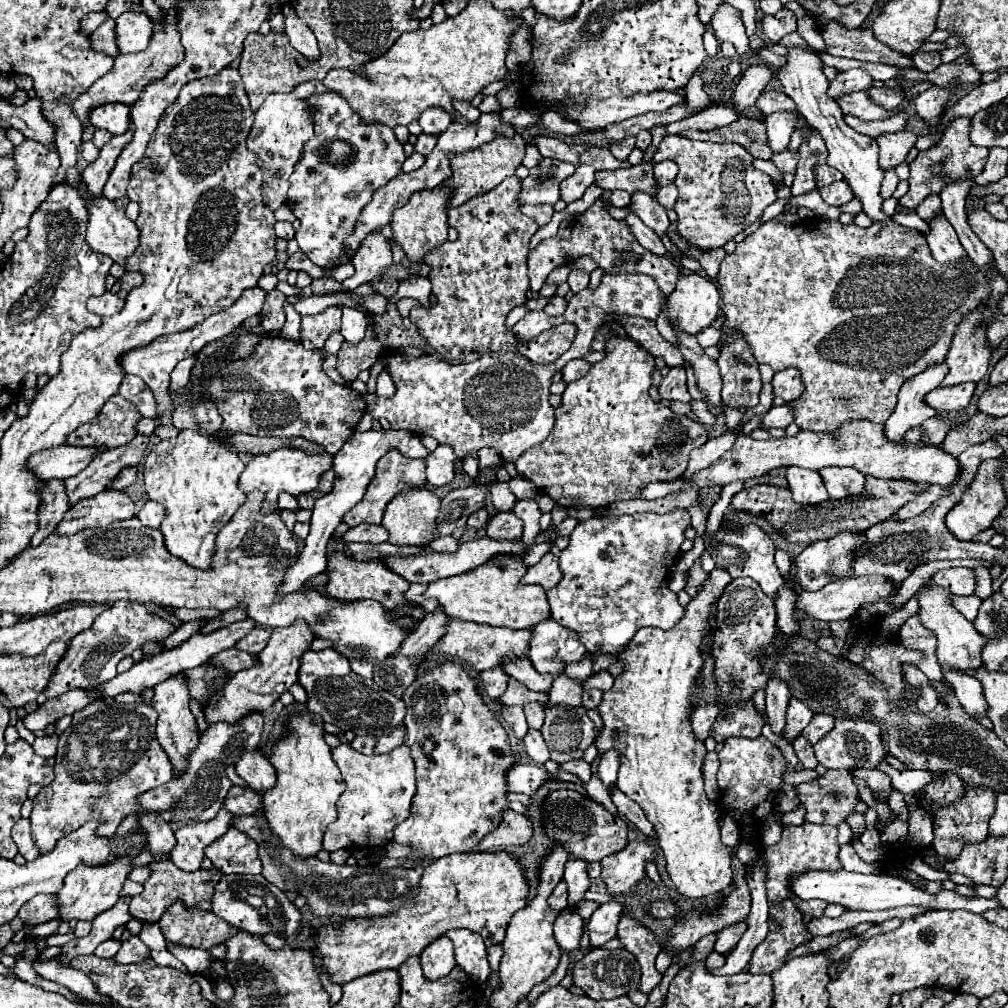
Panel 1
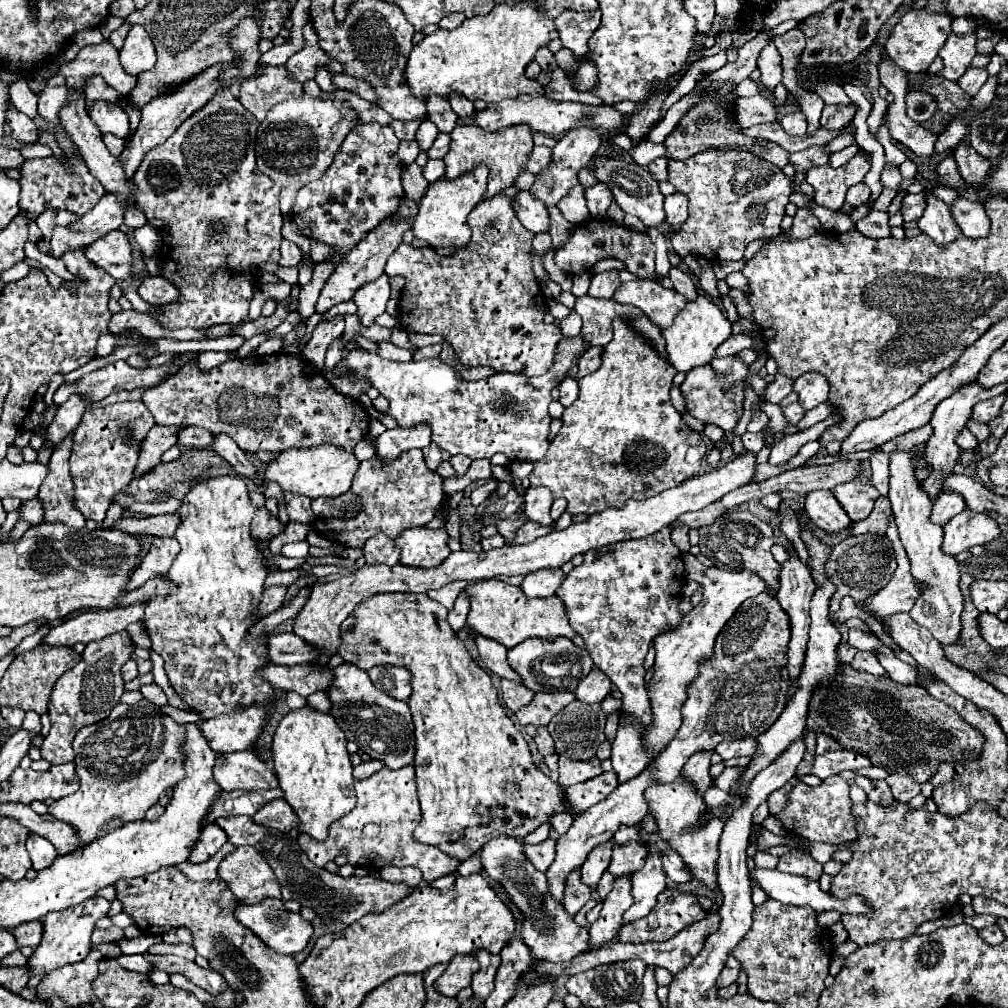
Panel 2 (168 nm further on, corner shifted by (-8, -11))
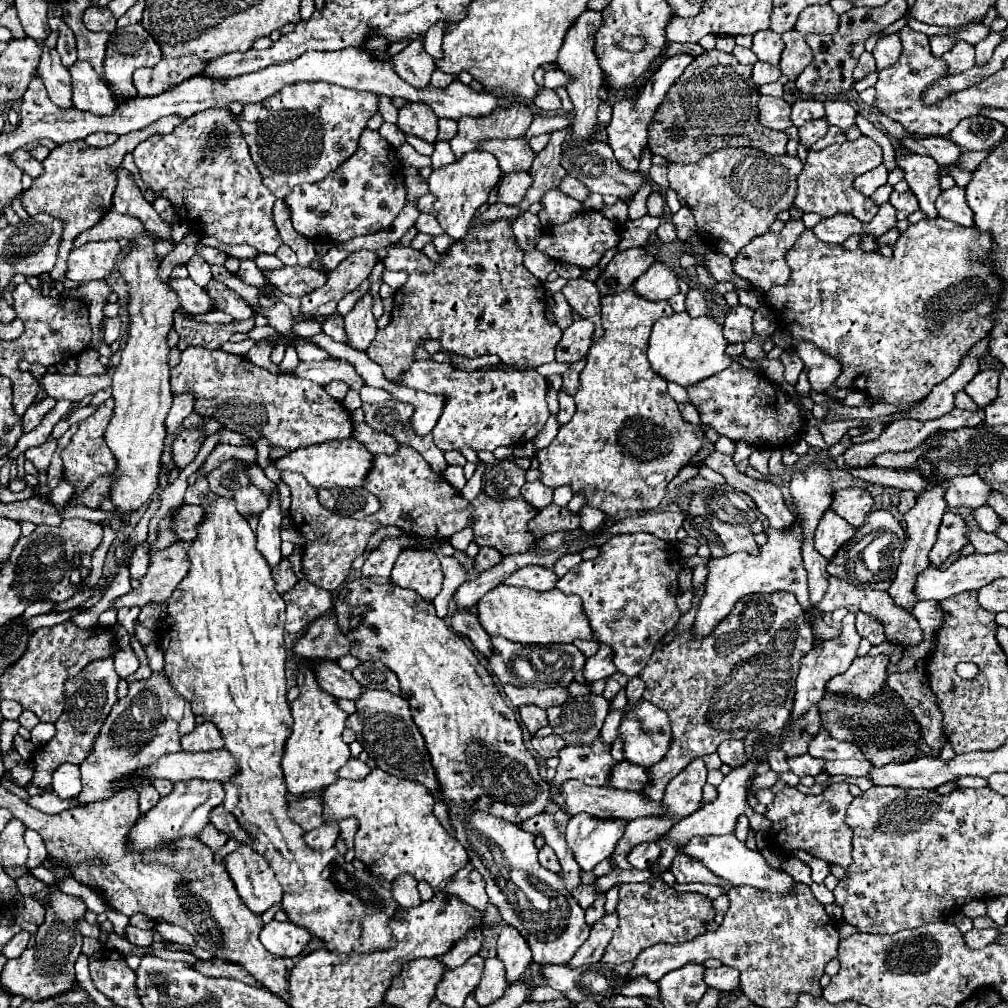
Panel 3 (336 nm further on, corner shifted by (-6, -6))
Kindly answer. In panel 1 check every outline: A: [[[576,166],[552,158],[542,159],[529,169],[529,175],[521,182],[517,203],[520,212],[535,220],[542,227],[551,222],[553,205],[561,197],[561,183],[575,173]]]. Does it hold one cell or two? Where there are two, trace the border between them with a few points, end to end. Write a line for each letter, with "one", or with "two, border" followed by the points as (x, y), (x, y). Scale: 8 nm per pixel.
A: two, border (552, 205), (546, 203), (523, 204), (520, 207)

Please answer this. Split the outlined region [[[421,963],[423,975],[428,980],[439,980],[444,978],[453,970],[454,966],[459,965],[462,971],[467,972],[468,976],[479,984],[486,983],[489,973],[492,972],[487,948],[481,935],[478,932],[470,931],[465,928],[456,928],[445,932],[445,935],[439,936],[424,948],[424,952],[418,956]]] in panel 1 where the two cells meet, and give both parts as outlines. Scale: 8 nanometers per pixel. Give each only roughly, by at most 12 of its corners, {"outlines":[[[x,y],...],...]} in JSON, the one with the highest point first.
{"outlines":[[[465,928],[444,936],[456,965],[485,984],[492,970],[482,936]],[[439,936],[418,956],[428,980],[456,966],[454,944]]]}

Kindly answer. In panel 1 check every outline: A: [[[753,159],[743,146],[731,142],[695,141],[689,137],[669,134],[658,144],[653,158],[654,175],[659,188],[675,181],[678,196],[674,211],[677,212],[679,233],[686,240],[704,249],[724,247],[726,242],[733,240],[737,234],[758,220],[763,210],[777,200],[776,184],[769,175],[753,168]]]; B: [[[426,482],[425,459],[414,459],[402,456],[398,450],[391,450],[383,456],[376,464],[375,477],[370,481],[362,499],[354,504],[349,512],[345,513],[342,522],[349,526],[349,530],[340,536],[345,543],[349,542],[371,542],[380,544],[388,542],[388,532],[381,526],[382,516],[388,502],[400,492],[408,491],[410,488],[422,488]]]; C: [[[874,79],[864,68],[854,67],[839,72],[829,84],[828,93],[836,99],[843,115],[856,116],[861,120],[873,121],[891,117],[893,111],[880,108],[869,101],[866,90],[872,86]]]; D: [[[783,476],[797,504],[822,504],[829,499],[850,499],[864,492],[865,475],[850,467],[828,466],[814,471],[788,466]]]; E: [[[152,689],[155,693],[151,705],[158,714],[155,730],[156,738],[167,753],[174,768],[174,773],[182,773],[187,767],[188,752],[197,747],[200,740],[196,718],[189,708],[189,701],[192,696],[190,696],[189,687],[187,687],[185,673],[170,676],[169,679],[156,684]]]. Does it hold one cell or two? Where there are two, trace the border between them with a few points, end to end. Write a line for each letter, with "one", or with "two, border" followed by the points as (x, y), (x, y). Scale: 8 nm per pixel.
A: two, border (654, 162), (666, 158), (671, 159), (677, 167), (674, 180)
B: two, border (380, 525), (378, 523), (362, 522), (350, 527)
C: two, border (865, 91), (852, 91), (840, 95), (836, 99)
D: two, border (818, 471), (824, 485), (829, 498)
E: one

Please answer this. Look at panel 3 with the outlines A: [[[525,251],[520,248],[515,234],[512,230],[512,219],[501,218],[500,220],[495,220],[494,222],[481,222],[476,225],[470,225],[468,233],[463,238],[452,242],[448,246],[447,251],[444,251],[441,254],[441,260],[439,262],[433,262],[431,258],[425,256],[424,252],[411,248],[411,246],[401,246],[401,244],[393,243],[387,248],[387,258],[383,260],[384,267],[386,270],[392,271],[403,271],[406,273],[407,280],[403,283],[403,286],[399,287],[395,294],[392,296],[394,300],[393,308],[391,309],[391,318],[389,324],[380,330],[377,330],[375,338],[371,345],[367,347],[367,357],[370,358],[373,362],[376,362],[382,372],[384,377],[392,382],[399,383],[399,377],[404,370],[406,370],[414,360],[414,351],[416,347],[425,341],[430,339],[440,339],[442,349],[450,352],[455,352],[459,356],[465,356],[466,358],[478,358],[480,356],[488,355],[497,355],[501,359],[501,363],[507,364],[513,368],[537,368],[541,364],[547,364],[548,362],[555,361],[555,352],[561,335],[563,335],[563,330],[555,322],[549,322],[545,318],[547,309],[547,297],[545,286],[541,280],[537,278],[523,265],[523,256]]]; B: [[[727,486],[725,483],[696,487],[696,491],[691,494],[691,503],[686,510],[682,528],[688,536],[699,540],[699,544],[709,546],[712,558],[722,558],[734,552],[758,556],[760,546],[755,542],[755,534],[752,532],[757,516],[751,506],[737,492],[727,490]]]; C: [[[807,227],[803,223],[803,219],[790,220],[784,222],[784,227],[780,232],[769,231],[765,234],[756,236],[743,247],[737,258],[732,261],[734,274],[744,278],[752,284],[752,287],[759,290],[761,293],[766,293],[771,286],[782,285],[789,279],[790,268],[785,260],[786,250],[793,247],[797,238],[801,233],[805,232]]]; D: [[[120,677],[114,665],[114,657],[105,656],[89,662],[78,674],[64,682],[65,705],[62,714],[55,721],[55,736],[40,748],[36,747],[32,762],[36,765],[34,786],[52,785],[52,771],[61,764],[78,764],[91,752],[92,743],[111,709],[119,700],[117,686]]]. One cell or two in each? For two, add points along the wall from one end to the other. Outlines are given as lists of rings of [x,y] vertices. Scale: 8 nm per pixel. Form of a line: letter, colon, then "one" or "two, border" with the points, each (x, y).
A: one
B: one
C: one
D: one

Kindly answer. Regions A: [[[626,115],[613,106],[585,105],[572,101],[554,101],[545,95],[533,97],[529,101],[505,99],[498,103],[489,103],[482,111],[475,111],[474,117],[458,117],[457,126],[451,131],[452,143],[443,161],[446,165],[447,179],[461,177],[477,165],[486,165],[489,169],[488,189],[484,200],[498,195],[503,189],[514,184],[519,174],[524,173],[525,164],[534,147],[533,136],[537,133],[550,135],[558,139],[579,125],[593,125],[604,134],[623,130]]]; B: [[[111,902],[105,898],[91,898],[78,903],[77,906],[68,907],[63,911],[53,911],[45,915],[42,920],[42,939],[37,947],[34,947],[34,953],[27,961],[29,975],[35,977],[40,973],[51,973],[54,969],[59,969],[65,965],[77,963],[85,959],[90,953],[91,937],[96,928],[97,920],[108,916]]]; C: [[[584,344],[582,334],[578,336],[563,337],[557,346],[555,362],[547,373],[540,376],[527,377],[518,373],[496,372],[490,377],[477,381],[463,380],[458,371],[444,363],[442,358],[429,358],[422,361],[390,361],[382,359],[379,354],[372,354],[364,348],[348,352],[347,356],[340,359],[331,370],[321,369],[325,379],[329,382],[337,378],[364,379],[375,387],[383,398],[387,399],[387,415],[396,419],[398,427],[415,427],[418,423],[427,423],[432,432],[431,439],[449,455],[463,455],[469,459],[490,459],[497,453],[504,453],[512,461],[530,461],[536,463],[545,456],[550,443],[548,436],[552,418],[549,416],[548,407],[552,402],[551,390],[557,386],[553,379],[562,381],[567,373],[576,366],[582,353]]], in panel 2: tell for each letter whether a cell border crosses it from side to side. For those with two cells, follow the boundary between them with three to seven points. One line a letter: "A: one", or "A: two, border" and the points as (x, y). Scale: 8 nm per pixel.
A: two, border (458, 124), (474, 124), (482, 130), (488, 131), (523, 124), (527, 125), (534, 133)
B: one
C: one

